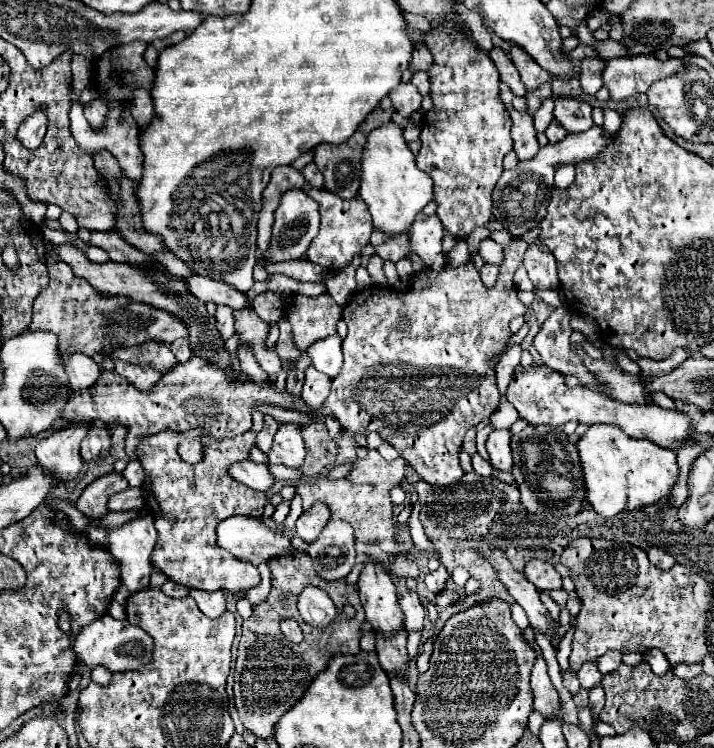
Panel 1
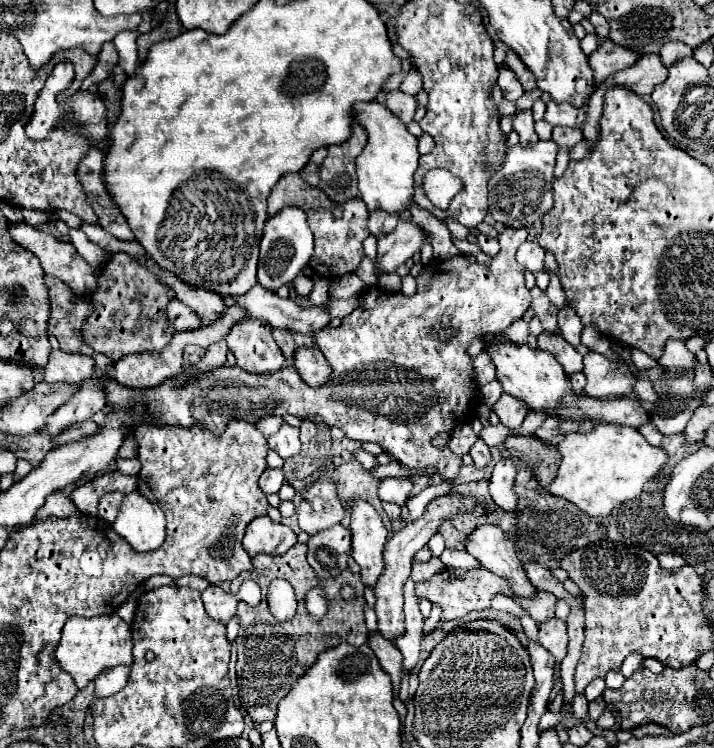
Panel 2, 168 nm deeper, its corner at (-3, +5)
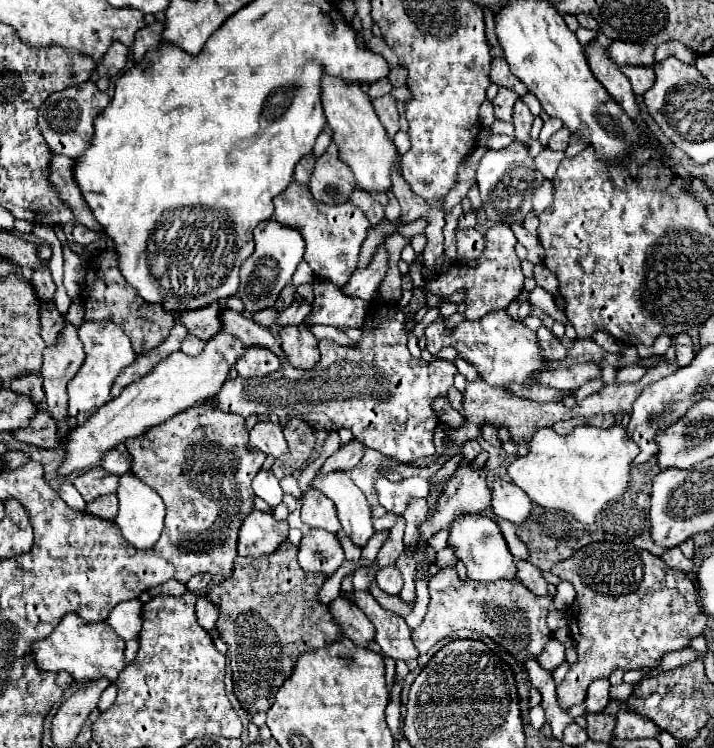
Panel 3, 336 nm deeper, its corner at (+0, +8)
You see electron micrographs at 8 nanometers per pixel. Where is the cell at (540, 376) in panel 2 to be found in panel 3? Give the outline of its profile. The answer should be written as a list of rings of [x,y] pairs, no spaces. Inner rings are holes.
[[[505,311],[487,313],[477,321],[463,321],[453,329],[439,323],[435,325],[435,337],[425,337],[425,339],[431,355],[437,355],[441,347],[447,345],[455,347],[459,355],[479,371],[481,379],[493,387],[507,389],[511,383],[537,385],[535,375],[543,373],[549,365],[549,361],[543,357],[535,331],[527,329],[523,323],[515,323],[513,319],[509,319]]]

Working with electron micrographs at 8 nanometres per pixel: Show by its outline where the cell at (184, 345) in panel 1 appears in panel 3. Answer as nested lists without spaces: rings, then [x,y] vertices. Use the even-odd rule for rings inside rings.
[[[189,335],[185,341],[183,341],[183,345],[181,345],[181,351],[183,353],[187,353],[187,355],[199,355],[201,351],[203,351],[203,347],[205,347],[205,341],[201,341],[201,339],[197,339],[197,337],[193,337],[193,335]]]

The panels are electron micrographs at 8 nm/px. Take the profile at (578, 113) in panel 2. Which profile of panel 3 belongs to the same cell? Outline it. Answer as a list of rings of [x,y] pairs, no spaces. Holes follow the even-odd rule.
[[[549,117],[549,119],[543,123],[543,129],[541,129],[539,141],[541,141],[543,145],[547,145],[549,137],[551,137],[555,131],[559,131],[561,127],[563,127],[563,121],[561,121],[561,119],[557,119],[557,117]]]

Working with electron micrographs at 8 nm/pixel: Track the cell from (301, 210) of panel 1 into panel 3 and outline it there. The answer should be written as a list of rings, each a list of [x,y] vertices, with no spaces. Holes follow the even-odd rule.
[[[277,219],[261,221],[255,229],[255,253],[241,265],[241,301],[245,305],[245,311],[259,311],[265,307],[273,307],[281,289],[291,281],[297,265],[303,259],[305,239],[303,235],[291,227],[283,225]]]

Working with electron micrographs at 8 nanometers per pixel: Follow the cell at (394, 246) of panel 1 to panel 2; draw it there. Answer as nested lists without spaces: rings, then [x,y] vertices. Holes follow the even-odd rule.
[[[370,212],[368,218],[368,228],[372,236],[384,236],[390,234],[398,224],[398,214],[388,214],[388,212]]]

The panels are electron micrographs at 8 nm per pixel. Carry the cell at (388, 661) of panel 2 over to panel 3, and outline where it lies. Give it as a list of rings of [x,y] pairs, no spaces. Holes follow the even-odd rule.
[[[343,597],[331,601],[329,607],[337,615],[337,623],[341,625],[341,629],[345,629],[345,637],[349,637],[359,647],[369,647],[375,635],[375,627],[367,619],[367,615],[357,605],[345,601]]]

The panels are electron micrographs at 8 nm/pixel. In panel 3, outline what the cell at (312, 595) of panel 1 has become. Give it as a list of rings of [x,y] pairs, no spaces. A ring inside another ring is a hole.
[[[309,529],[299,545],[299,565],[305,571],[333,575],[345,561],[341,543],[335,533],[325,529]]]

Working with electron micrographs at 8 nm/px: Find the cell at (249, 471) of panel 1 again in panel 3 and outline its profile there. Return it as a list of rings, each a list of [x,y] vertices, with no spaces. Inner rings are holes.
[[[259,471],[253,479],[253,491],[257,497],[267,501],[271,507],[277,507],[283,499],[283,491],[279,487],[279,479],[271,471]]]

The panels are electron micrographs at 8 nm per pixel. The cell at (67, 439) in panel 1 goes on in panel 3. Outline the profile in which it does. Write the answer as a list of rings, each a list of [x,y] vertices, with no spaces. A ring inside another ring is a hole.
[[[85,321],[79,327],[79,339],[85,345],[87,357],[85,357],[85,363],[79,369],[79,373],[67,385],[69,415],[79,415],[83,411],[91,411],[93,407],[101,407],[107,401],[111,401],[111,387],[113,387],[117,375],[121,373],[123,367],[127,367],[135,359],[129,337],[113,321]]]

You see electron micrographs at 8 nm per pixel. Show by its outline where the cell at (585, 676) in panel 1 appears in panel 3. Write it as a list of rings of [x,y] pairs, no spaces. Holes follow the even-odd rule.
[[[597,679],[589,685],[589,691],[587,691],[587,699],[585,699],[585,705],[587,705],[587,713],[599,713],[609,701],[609,681],[607,679]]]

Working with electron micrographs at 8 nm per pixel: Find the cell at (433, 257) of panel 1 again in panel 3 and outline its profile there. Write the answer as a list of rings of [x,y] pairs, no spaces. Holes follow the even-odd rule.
[[[385,243],[377,245],[377,251],[365,271],[355,271],[345,287],[341,287],[343,293],[349,293],[349,297],[375,297],[375,291],[379,289],[381,281],[385,279],[389,269],[389,253]]]

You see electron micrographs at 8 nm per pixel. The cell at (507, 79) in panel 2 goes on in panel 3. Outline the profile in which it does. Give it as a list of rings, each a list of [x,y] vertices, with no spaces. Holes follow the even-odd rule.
[[[501,87],[497,97],[493,99],[493,107],[495,107],[495,117],[503,119],[503,121],[511,121],[513,115],[513,105],[519,99],[517,93],[513,93],[513,89],[505,89]]]

